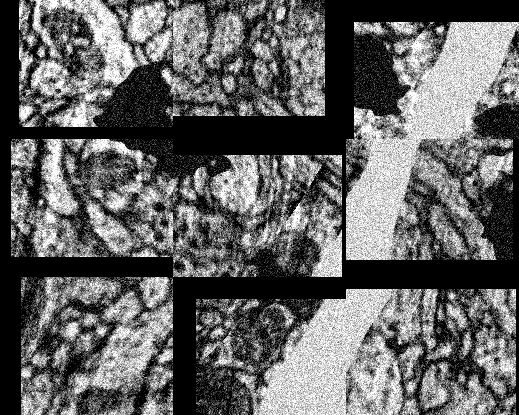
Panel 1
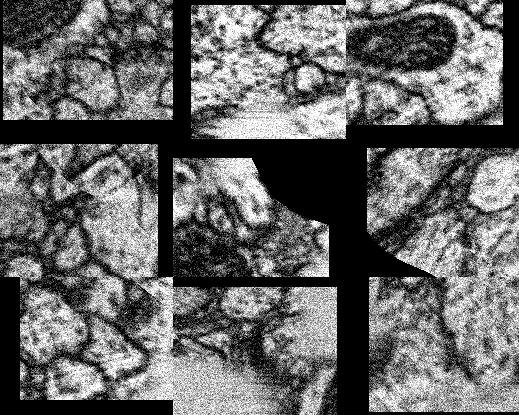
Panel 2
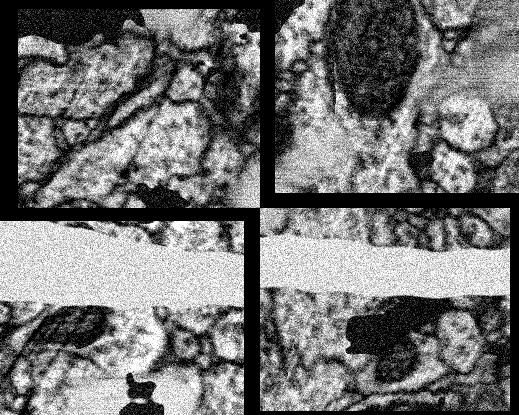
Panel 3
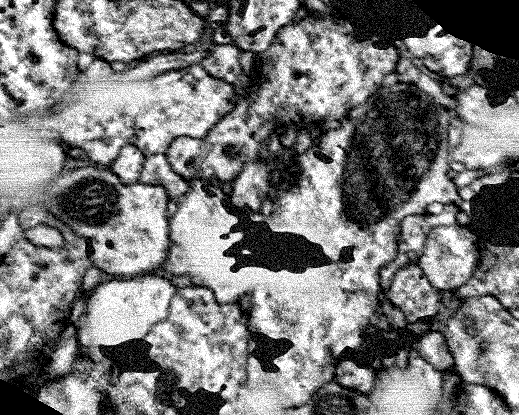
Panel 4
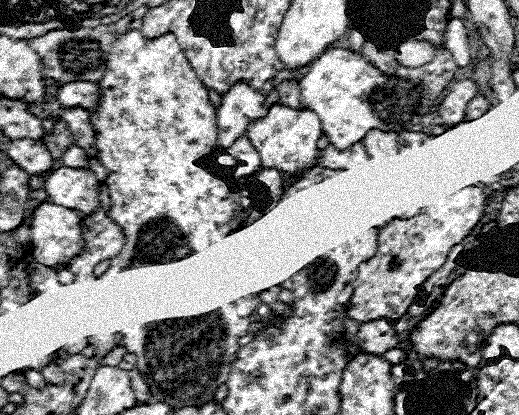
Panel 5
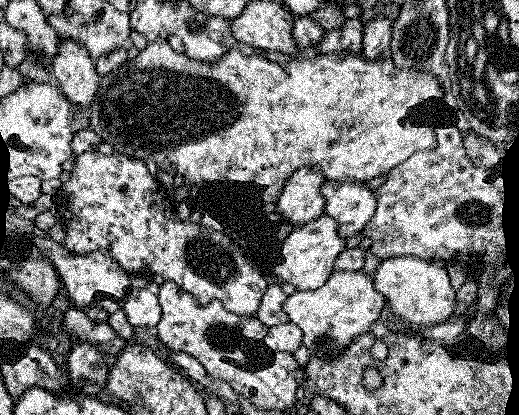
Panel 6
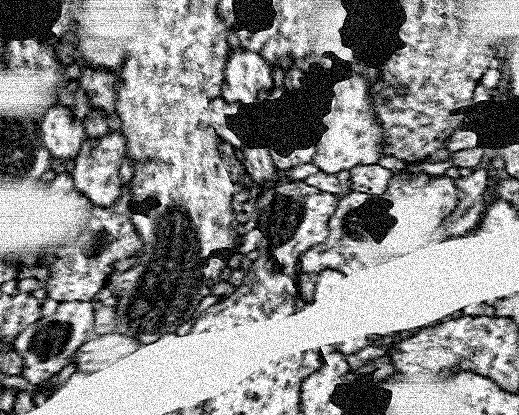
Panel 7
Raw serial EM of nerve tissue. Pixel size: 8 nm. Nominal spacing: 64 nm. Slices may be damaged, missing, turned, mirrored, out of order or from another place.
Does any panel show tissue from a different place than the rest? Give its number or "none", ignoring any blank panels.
1

